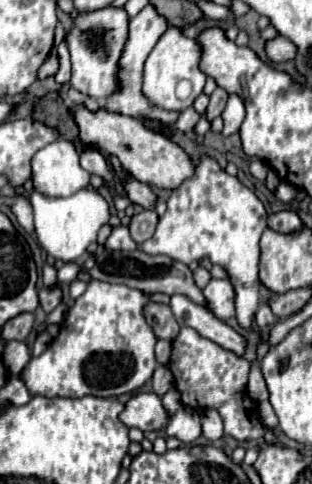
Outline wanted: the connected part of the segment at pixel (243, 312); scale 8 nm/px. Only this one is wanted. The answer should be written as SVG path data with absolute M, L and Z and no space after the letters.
M201 154L197 164L195 164L195 172L191 178L187 178L179 188L175 188L167 200L167 212L165 216L159 220L159 226L153 234L153 238L149 238L147 242L141 244L141 250L145 250L147 254L165 254L177 262L183 264L191 264L201 260L203 256L211 260L211 264L219 264L225 272L229 282L235 288L235 312L237 312L237 322L243 330L253 332L253 318L255 312L259 308L261 302L261 282L259 282L259 240L263 230L267 228L267 212L265 206L261 204L261 200L239 182L237 176L229 176L215 158Z

